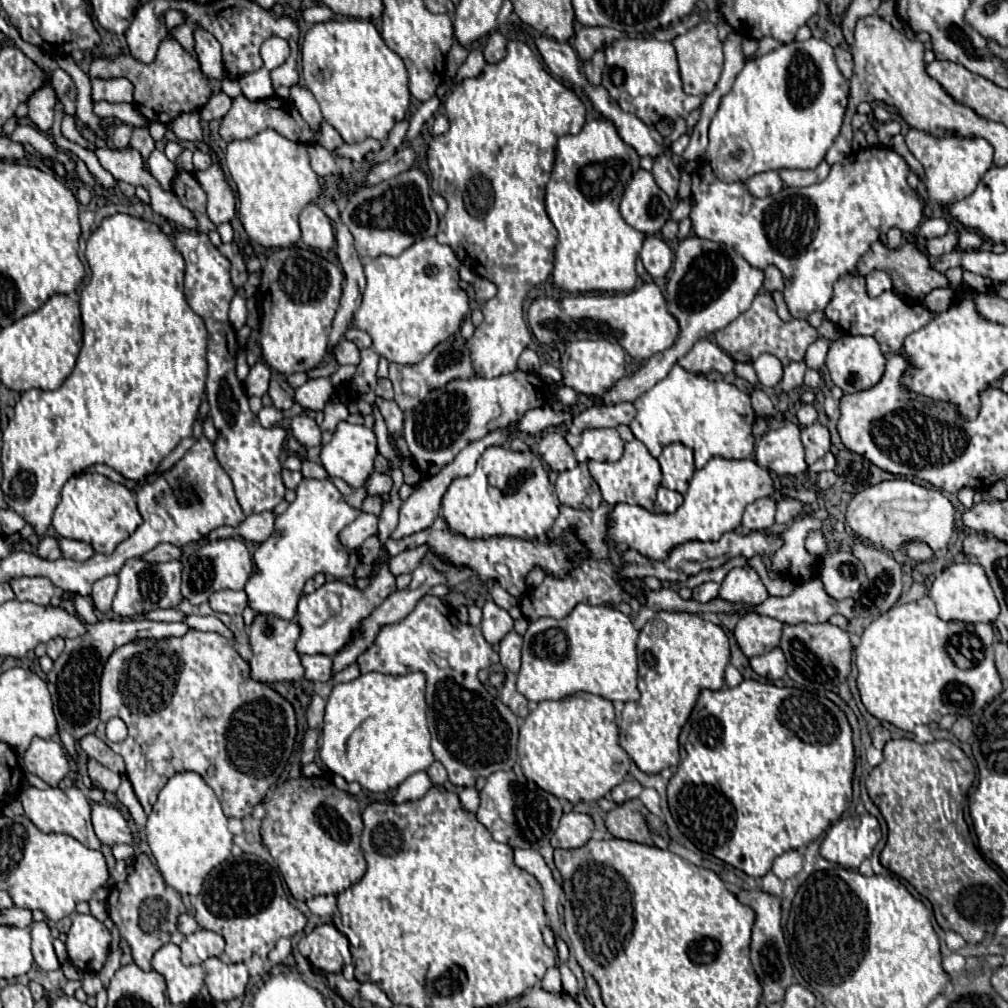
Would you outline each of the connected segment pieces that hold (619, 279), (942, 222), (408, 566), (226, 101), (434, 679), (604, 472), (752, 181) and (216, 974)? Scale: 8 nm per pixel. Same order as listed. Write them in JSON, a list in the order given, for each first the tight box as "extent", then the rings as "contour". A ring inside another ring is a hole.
[{"extent":[546,117,644,293],"contour":[[[606,117],[588,121],[578,135],[564,135],[556,145],[552,177],[546,185],[546,211],[558,231],[552,283],[570,293],[626,293],[636,285],[636,257],[644,235],[620,217],[618,205],[630,175],[638,171],[638,153],[622,141]]]},{"extent":[920,219,948,239],"contour":[[[926,219],[920,225],[920,235],[926,239],[934,239],[934,237],[942,237],[948,231],[948,221],[946,219]]]},{"extent":[388,545,428,575],"contour":[[[422,545],[422,547],[418,547],[418,549],[402,551],[400,555],[390,557],[390,561],[388,561],[388,569],[390,569],[390,573],[392,573],[392,575],[412,573],[412,571],[418,567],[418,563],[422,561],[422,557],[424,557],[426,551],[428,551],[428,545]],[[416,557],[418,557],[418,561],[416,561]]]},{"extent":[200,91,232,121],"contour":[[[218,91],[212,95],[212,99],[200,109],[200,121],[214,121],[214,119],[222,119],[228,111],[230,111],[230,105],[232,105],[232,99]]]},{"extent":[358,595,518,787],"contour":[[[432,595],[422,597],[422,599],[418,601],[418,605],[414,607],[414,611],[412,611],[404,621],[400,621],[400,623],[396,623],[396,625],[386,625],[386,627],[382,627],[380,633],[378,633],[378,637],[376,637],[376,641],[374,641],[374,645],[372,645],[370,649],[366,649],[366,651],[358,657],[358,665],[360,665],[360,671],[362,671],[362,673],[376,671],[376,673],[386,673],[386,675],[406,675],[406,673],[412,673],[412,671],[420,671],[420,673],[426,675],[426,703],[428,703],[428,713],[426,713],[426,715],[428,715],[428,729],[430,729],[430,733],[432,733],[432,753],[434,753],[434,759],[440,761],[440,763],[446,767],[448,779],[450,779],[450,783],[456,785],[456,787],[474,787],[478,777],[488,777],[488,775],[492,775],[492,773],[496,773],[496,771],[510,771],[510,769],[514,767],[514,763],[516,763],[516,741],[518,741],[518,721],[516,721],[516,715],[514,715],[500,699],[492,697],[492,695],[484,689],[484,685],[478,681],[478,671],[480,671],[480,669],[486,669],[486,667],[490,667],[490,665],[494,665],[494,663],[498,663],[498,653],[490,647],[490,643],[486,643],[486,639],[484,639],[484,635],[482,635],[482,631],[480,631],[480,627],[474,627],[474,625],[470,625],[470,623],[460,623],[458,617],[456,617],[454,613],[450,613],[450,611],[442,605],[442,601],[440,601],[438,597],[432,597]],[[432,653],[438,655],[438,657],[444,657],[444,659],[448,661],[448,667],[446,667],[446,669],[438,669],[438,667],[434,665],[434,661],[432,661]]]},{"extent":[588,439,662,511],"contour":[[[634,439],[634,441],[626,443],[624,455],[616,463],[590,461],[588,467],[590,467],[590,475],[598,483],[600,491],[602,491],[602,497],[604,497],[604,501],[608,505],[630,503],[630,505],[638,505],[638,507],[644,507],[644,509],[652,511],[652,503],[656,499],[656,489],[660,487],[662,473],[660,473],[658,461],[648,453],[648,449],[644,447],[644,443],[640,443],[638,439]]]},{"extent":[746,171,784,197],"contour":[[[778,171],[758,173],[758,175],[750,177],[750,179],[746,181],[746,185],[748,185],[748,189],[750,189],[750,193],[752,193],[754,197],[768,197],[768,195],[776,195],[776,193],[784,187],[784,183],[782,183],[782,179],[780,179]]]},{"extent":[202,957,248,1001],"contour":[[[210,957],[202,967],[206,969],[206,987],[216,1001],[230,1001],[244,995],[248,983],[244,963],[222,963],[218,957]]]}]

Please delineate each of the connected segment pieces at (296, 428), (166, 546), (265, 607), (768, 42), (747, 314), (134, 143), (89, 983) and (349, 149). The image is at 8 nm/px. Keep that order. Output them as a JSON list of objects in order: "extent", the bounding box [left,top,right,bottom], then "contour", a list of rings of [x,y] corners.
[{"extent":[290,415,322,447],"contour":[[[302,415],[294,417],[294,419],[290,421],[290,433],[292,433],[294,439],[296,439],[300,445],[304,445],[304,447],[316,447],[316,445],[320,445],[322,431],[320,431],[320,427],[316,425],[316,421],[310,419],[310,417],[302,417]]]},{"extent":[144,543,184,563],"contour":[[[162,543],[162,545],[154,547],[154,551],[148,551],[144,555],[144,559],[146,561],[152,561],[152,563],[164,563],[164,561],[172,561],[172,559],[180,561],[182,555],[184,555],[182,547],[174,547],[170,543]]]},{"extent":[246,479,366,621],"contour":[[[304,479],[298,489],[296,489],[296,501],[288,505],[288,509],[276,517],[276,531],[254,551],[254,573],[250,577],[250,581],[246,583],[246,595],[248,595],[248,605],[252,607],[254,613],[260,615],[278,615],[278,619],[286,619],[292,621],[296,617],[296,605],[298,599],[302,595],[302,587],[304,583],[314,577],[316,573],[326,573],[326,575],[334,575],[336,579],[346,579],[354,575],[354,569],[358,565],[358,555],[350,553],[346,547],[342,547],[342,543],[338,541],[338,533],[352,523],[358,515],[360,515],[360,505],[366,499],[366,489],[358,487],[352,495],[352,509],[346,501],[344,495],[332,485],[330,479]]]},{"extent":[753,37,781,59],"contour":[[[765,37],[759,41],[758,51],[756,52],[756,55],[753,57],[753,59],[765,55],[780,46],[781,43],[775,40],[773,37]]]},{"extent":[714,291,818,367],"contour":[[[762,291],[756,295],[756,299],[752,301],[750,309],[744,311],[738,319],[734,319],[728,327],[720,329],[714,333],[718,345],[734,359],[734,361],[742,361],[742,363],[752,363],[754,359],[758,359],[762,353],[770,353],[774,357],[780,359],[780,363],[786,367],[786,363],[794,363],[794,361],[804,361],[806,357],[806,349],[818,339],[818,329],[812,327],[808,321],[804,319],[790,319],[790,321],[782,321],[776,313],[776,305],[774,299],[768,291]]]},{"extent":[130,129,154,171],"contour":[[[134,129],[132,139],[130,139],[130,147],[136,149],[136,151],[140,151],[140,155],[142,155],[144,163],[146,163],[146,171],[150,171],[150,167],[148,167],[148,155],[154,149],[154,141],[152,141],[148,129]]]},{"extent":[82,973,102,995],"contour":[[[86,973],[84,979],[82,979],[82,989],[84,989],[88,995],[96,995],[96,993],[102,989],[102,981],[98,979],[96,973]]]},{"extent":[332,145,370,159],"contour":[[[342,145],[342,147],[336,147],[334,149],[334,153],[332,153],[332,157],[350,157],[350,159],[360,159],[360,153],[362,153],[362,157],[368,153],[370,149],[366,149],[364,145],[360,147],[352,147],[352,145]]]}]

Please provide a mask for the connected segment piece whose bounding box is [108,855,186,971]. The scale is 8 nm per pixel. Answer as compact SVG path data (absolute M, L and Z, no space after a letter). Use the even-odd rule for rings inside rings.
M146 855L136 857L126 881L116 883L108 895L108 917L112 917L112 921L120 929L122 939L126 939L126 943L132 949L134 963L142 971L152 969L152 965L150 965L152 955L164 943L170 941L170 933L174 931L172 925L176 923L178 915L184 911L186 909L184 909L184 903L180 899L180 893L164 883L160 871L154 867L154 863Z

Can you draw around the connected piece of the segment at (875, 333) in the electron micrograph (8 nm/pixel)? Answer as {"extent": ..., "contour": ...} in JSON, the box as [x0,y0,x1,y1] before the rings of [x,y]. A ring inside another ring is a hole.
{"extent":[826,273,930,355],"contour":[[[846,273],[834,283],[834,297],[826,307],[826,317],[848,335],[872,335],[878,341],[884,355],[900,353],[906,335],[930,323],[930,311],[924,305],[918,305],[918,301],[902,299],[894,291],[870,297],[866,293],[866,281],[858,273]]]}

